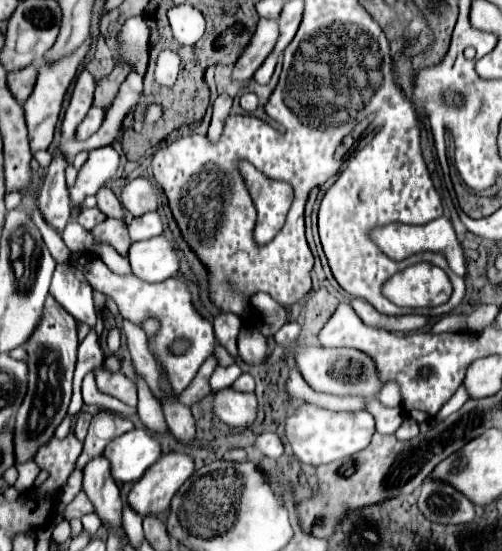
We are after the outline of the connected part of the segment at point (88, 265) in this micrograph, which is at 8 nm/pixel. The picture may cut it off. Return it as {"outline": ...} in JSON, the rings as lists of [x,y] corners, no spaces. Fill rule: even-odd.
{"outline":[[[75,253],[73,265],[87,277],[87,281],[91,283],[91,287],[95,291],[109,295],[117,303],[117,307],[119,307],[119,311],[123,311],[125,319],[131,319],[135,325],[141,325],[147,315],[159,319],[161,331],[153,339],[149,339],[149,349],[167,367],[175,393],[181,393],[193,381],[193,377],[197,375],[197,369],[215,351],[215,345],[217,345],[213,324],[197,313],[197,309],[193,305],[193,295],[191,295],[191,291],[187,291],[189,285],[181,277],[171,277],[163,283],[147,283],[147,281],[141,281],[139,277],[135,277],[133,273],[117,275],[99,257],[89,255],[89,253]],[[177,337],[187,339],[187,343],[189,343],[185,353],[181,353],[181,355],[171,353],[171,345]]]}

